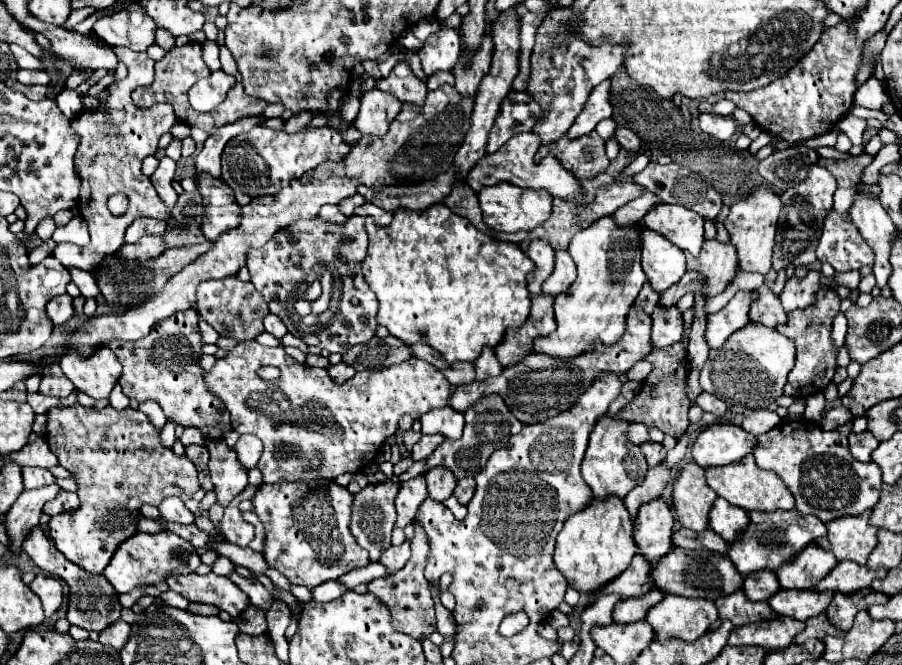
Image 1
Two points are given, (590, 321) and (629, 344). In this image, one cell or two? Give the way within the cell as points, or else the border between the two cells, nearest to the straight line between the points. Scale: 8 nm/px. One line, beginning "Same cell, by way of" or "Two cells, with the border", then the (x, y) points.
Two cells, with the border (572, 357), (582, 356), (582, 353), (589, 352), (593, 348), (593, 344), (597, 342), (610, 346), (619, 341), (626, 332), (629, 310), (635, 306)

